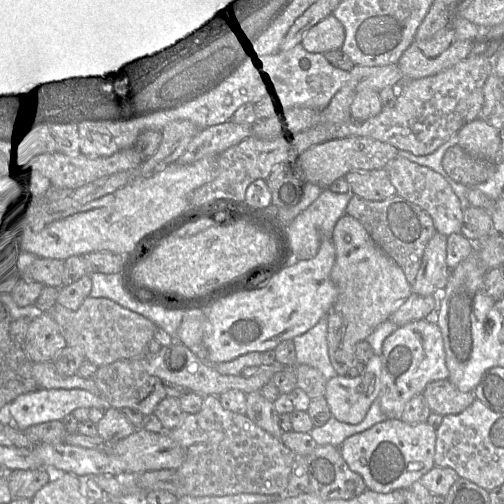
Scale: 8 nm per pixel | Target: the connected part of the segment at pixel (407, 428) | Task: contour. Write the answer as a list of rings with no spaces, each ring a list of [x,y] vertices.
[[[387,418],[346,438],[340,452],[350,469],[363,478],[367,489],[388,493],[407,489],[435,466],[435,444],[436,430],[427,422],[408,424],[401,419]]]

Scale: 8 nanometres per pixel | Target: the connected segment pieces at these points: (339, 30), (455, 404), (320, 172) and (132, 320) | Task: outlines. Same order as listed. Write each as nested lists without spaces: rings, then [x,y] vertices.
[[[332,14],[315,24],[303,36],[302,45],[311,53],[326,53],[341,49],[345,41],[345,28]]]
[[[449,379],[428,383],[422,394],[431,412],[442,416],[459,414],[475,400],[473,392],[461,392]]]
[[[350,136],[310,146],[291,162],[294,169],[306,182],[315,182],[328,188],[335,180],[345,177],[349,172],[385,168],[391,160],[398,157],[398,151],[399,149],[386,142],[364,136]]]
[[[88,297],[76,311],[56,303],[47,314],[59,326],[67,346],[80,350],[86,360],[98,367],[145,355],[147,345],[154,338],[157,327],[148,318],[106,298]]]

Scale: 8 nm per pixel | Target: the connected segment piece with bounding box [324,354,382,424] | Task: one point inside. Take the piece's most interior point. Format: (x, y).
(349, 398)

